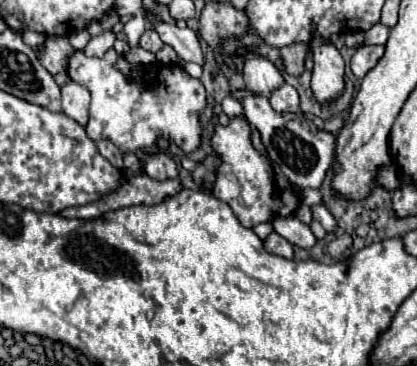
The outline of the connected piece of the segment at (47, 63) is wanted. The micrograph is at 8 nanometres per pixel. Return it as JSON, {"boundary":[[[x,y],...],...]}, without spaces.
{"boundary":[[[67,35],[63,39],[47,39],[45,41],[45,51],[41,53],[39,59],[41,59],[43,67],[51,75],[57,75],[57,73],[65,73],[67,71],[69,59],[75,55],[73,51],[75,49],[69,45]]]}

